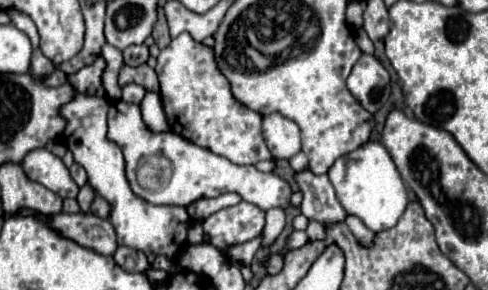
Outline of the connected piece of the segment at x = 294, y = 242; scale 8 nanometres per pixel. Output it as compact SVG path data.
M294 230L294 232L287 238L287 246L291 249L302 248L308 242L306 232L302 230Z

